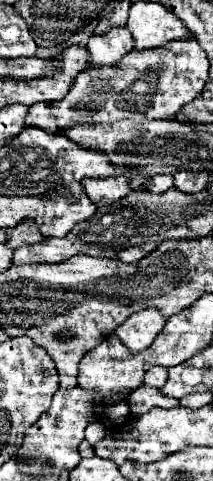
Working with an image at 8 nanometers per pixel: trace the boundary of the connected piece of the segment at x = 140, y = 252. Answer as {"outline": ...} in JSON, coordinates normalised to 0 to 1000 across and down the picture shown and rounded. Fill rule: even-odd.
{"outline":[[[657,507],[657,511],[620,511],[620,516],[601,516],[601,520],[563,520],[563,528],[545,532],[563,545],[638,545],[638,541],[657,541],[657,536],[676,536],[695,524],[714,524],[732,516],[732,507]]]}

